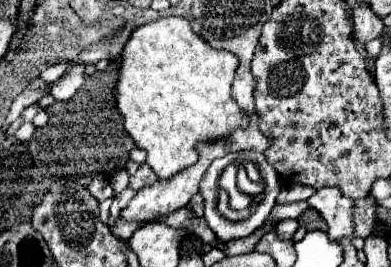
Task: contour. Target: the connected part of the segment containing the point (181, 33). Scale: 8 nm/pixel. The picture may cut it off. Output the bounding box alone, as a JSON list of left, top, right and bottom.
[116,16,248,178]

